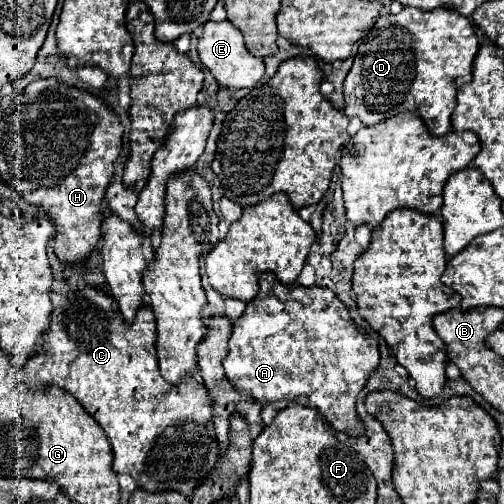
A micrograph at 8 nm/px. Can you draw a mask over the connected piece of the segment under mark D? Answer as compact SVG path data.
M403 8L399 14L381 16L359 44L355 62L345 78L345 114L359 118L365 126L373 126L391 116L413 112L423 118L433 136L445 136L451 130L451 114L455 110L455 94L459 86L473 80L473 60L479 50L475 26L469 18L455 10L419 10Z

